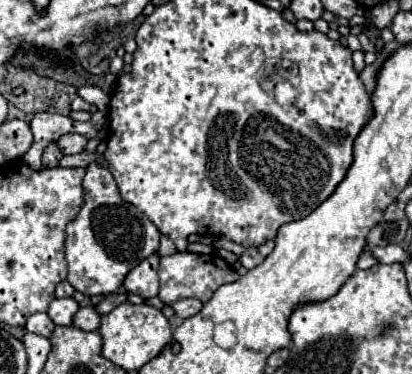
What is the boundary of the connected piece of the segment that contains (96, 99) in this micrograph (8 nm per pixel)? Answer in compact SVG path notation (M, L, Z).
M83 86L83 88L79 88L79 96L81 96L85 102L97 106L101 112L107 112L107 110L109 110L109 94L103 92L103 90L97 88L97 86Z

